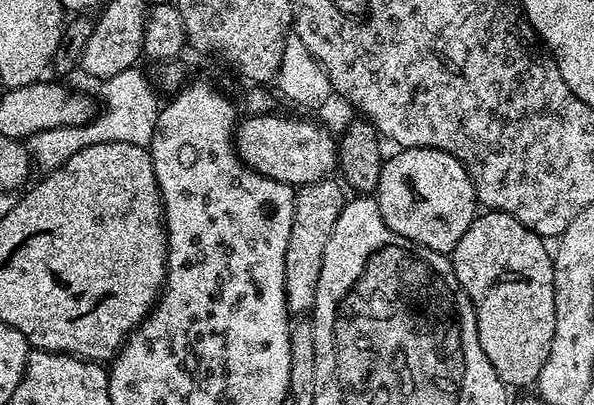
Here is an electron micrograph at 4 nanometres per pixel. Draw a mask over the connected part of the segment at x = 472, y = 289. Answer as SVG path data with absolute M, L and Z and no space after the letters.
M485 210L478 213L463 232L451 255L457 286L469 297L477 313L477 342L486 360L493 365L492 373L513 386L529 386L538 381L540 370L551 350L552 337L555 336L553 254L550 247L548 250L545 246L548 246L546 239L519 224L515 216L498 210Z

